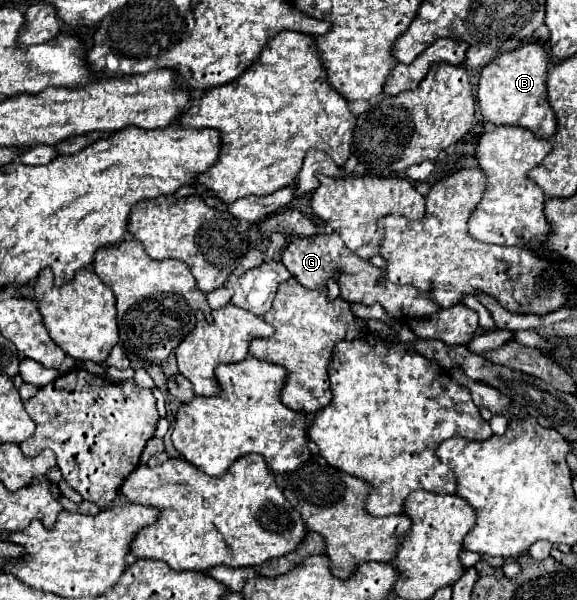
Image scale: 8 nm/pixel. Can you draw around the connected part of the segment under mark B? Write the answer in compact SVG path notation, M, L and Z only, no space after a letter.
M524 44L512 52L500 54L480 72L478 104L486 122L498 126L522 126L536 136L552 138L556 134L556 114L548 104L548 54L542 44Z

